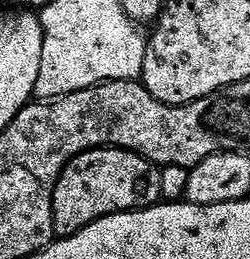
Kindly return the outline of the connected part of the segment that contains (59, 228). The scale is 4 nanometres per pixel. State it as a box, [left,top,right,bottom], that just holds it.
[52,147,163,236]

